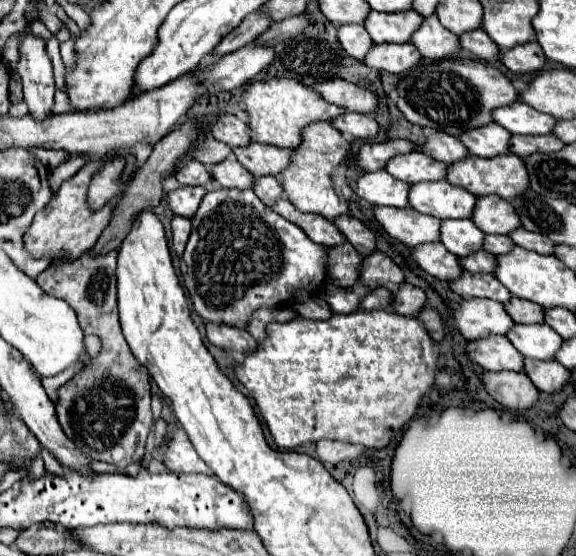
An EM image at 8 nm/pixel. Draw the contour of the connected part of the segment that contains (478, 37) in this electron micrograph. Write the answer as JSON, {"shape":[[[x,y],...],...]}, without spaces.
{"shape":[[[476,29],[472,33],[464,33],[460,37],[460,43],[464,49],[472,51],[482,61],[496,61],[500,59],[500,47],[490,41],[488,33],[484,29]]]}

